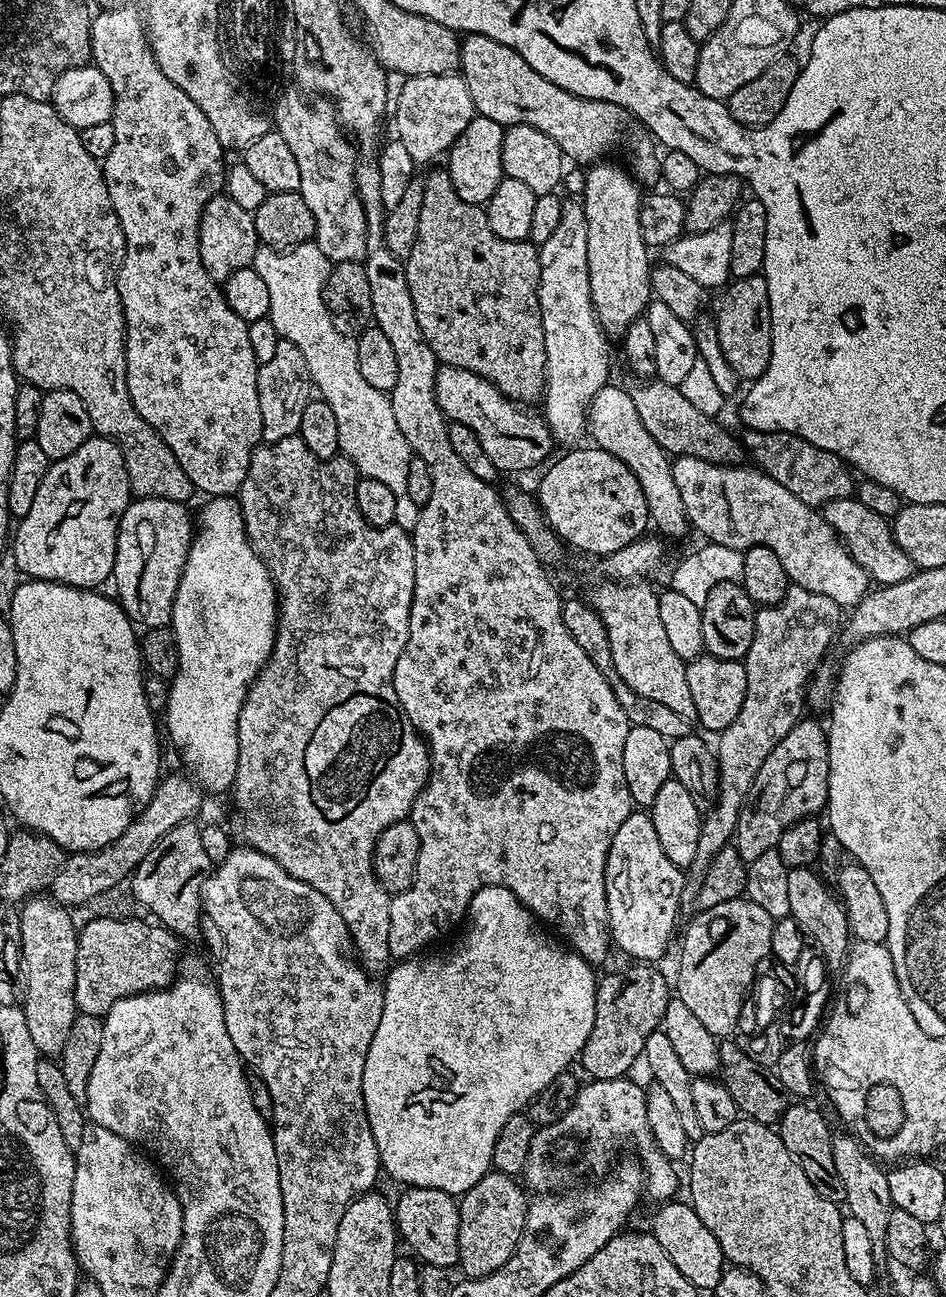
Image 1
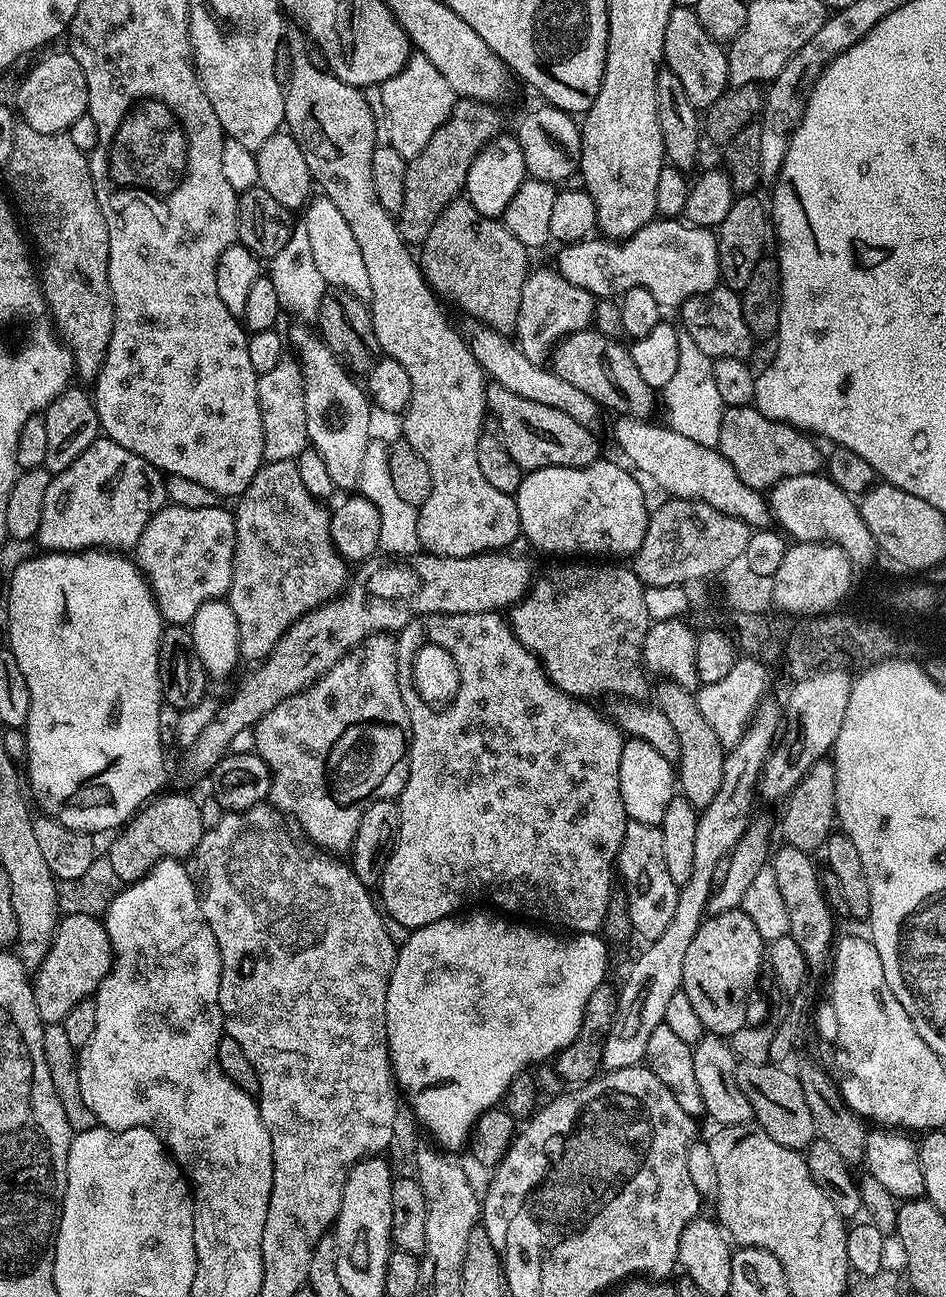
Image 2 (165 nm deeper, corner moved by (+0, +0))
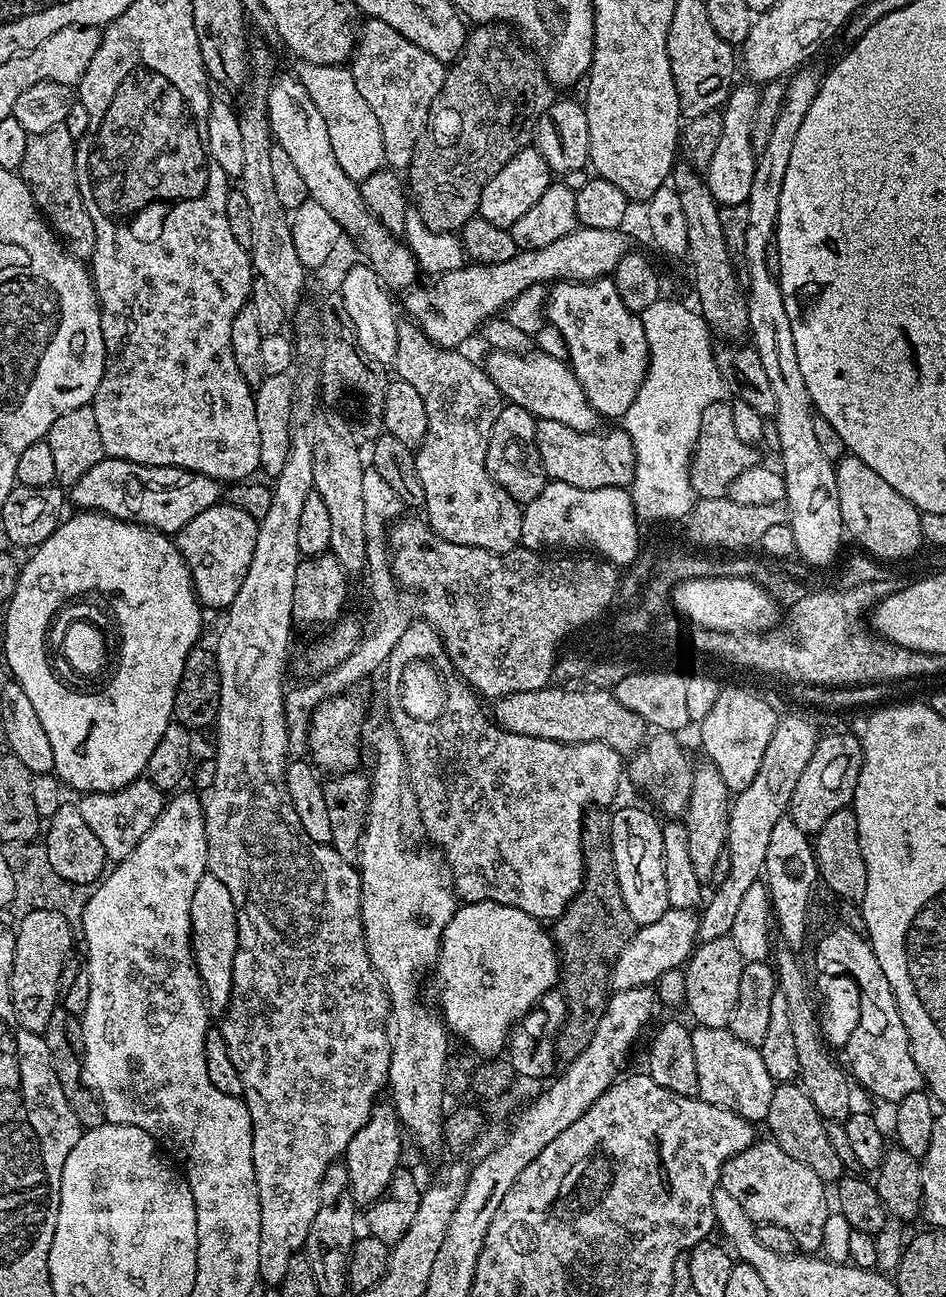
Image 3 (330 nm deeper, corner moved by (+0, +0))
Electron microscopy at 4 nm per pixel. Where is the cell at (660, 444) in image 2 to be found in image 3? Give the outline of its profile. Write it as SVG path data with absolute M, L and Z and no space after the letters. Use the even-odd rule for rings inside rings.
M540 350L526 354L489 351L486 371L488 377L498 386L500 395L510 404L522 406L522 410L532 413L537 420L562 422L562 426L570 426L570 430L579 432L595 432L602 424L602 418L590 406L586 398L586 390L578 382L571 367L563 359L547 356Z

